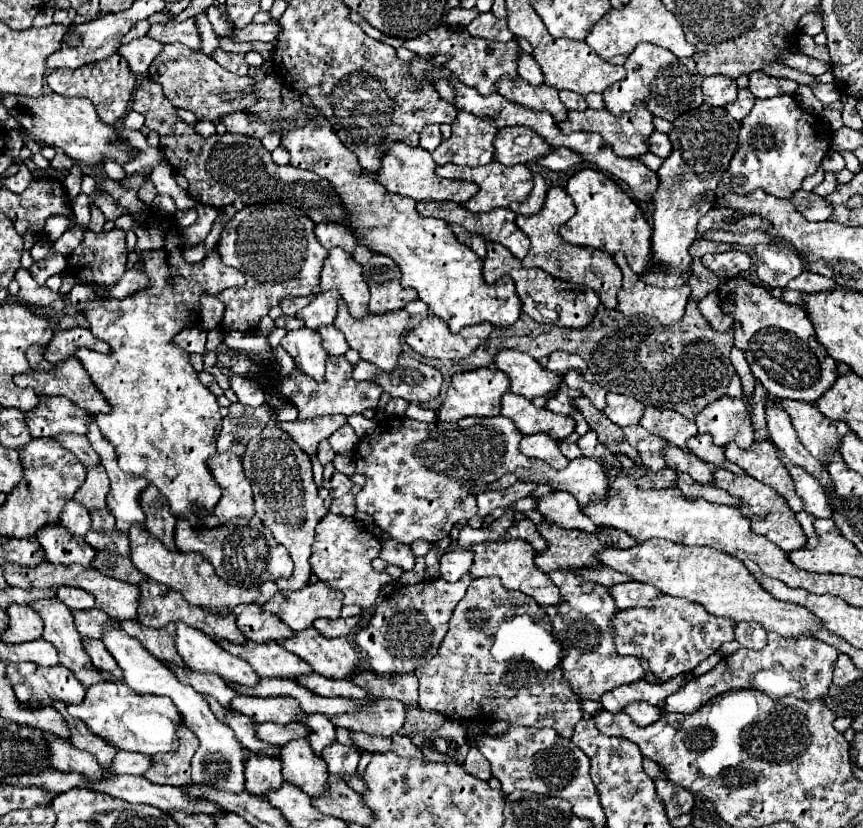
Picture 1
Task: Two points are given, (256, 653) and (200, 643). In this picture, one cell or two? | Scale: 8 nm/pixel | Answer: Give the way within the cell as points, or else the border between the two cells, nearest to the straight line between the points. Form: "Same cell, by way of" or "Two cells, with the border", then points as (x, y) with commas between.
Two cells, with the border (217, 641), (224, 650), (246, 660), (261, 679)

